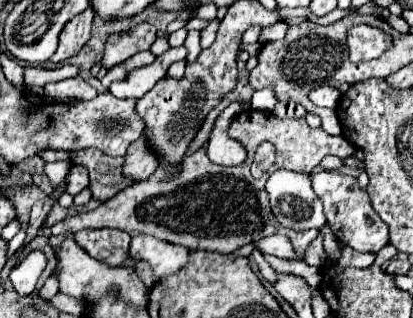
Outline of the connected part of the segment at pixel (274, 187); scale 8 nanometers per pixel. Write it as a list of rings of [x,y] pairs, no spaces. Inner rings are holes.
[[[279,169],[279,171],[271,173],[265,189],[267,189],[269,199],[271,199],[271,211],[277,217],[279,225],[283,225],[287,229],[293,229],[293,231],[307,231],[311,227],[321,229],[325,225],[323,205],[321,205],[319,197],[315,195],[315,191],[311,189],[309,175],[287,171],[287,169]]]

